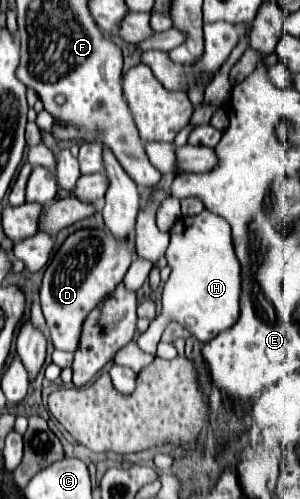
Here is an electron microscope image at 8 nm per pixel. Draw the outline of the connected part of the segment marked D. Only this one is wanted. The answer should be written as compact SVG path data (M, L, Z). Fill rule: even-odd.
M83 229L65 239L55 257L49 261L41 285L41 307L55 349L71 353L77 351L87 315L115 291L129 265L131 255L127 243L113 239L107 231Z

